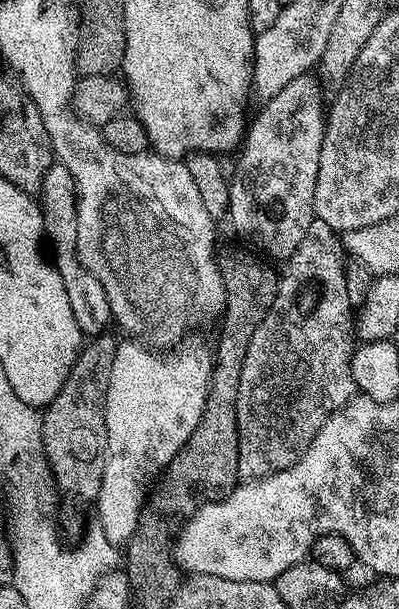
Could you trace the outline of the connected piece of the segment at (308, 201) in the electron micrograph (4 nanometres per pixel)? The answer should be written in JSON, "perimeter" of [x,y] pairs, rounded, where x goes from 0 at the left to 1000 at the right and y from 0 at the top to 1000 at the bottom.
{"perimeter":[[[767,122],[719,135],[719,141],[709,141],[689,161],[662,166],[617,212],[604,240],[612,246],[576,294],[571,360],[579,358],[596,384],[624,394],[619,397],[637,409],[649,407],[652,415],[694,424],[699,430],[722,425],[747,409],[769,373],[789,358],[789,299],[797,294],[799,248],[807,245],[820,190],[820,164],[805,159],[805,144],[807,133],[792,123]]]}

